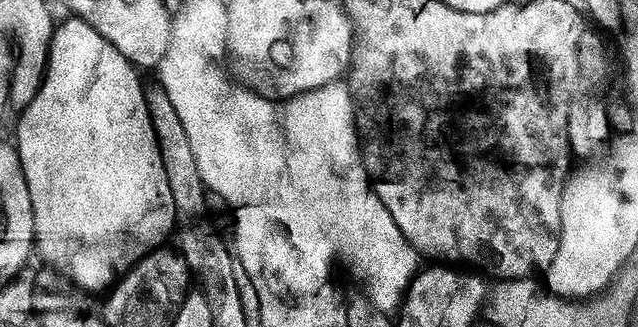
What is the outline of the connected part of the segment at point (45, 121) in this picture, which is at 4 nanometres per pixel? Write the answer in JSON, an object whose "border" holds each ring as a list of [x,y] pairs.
{"border":[[[67,16],[67,21],[55,28],[50,37],[50,50],[46,56],[46,74],[42,76],[40,87],[26,108],[18,116],[18,141],[16,148],[18,158],[24,171],[24,179],[28,183],[28,195],[32,199],[32,219],[34,220],[34,249],[42,256],[41,264],[63,273],[73,285],[87,294],[109,290],[110,286],[130,269],[144,255],[148,255],[167,244],[174,231],[174,208],[172,207],[172,190],[168,187],[168,175],[164,175],[164,163],[160,163],[160,147],[154,134],[155,118],[150,118],[150,109],[146,106],[146,93],[142,90],[139,70],[100,31],[96,31],[79,17]]]}

